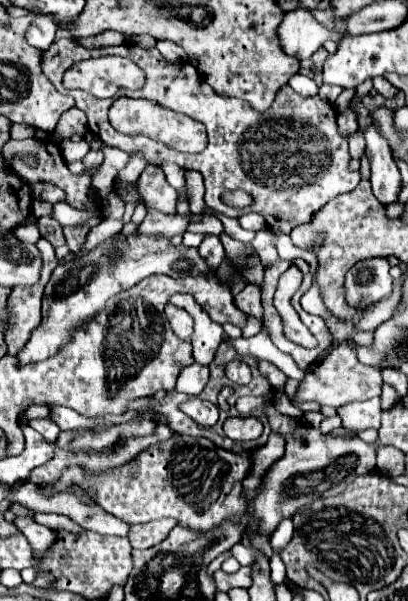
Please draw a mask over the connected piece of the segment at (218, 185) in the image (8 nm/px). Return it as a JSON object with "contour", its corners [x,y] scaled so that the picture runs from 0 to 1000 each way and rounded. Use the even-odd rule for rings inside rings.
{"contour":[[[145,65],[135,68],[120,85],[105,88],[100,115],[110,128],[140,145],[145,155],[174,158],[184,175],[208,185],[218,215],[233,228],[243,228],[257,241],[287,245],[316,258],[346,255],[360,271],[395,275],[400,268],[424,268],[449,281],[483,281],[502,295],[502,338],[507,344],[527,348],[532,354],[583,364],[608,354],[605,346],[571,346],[547,341],[547,321],[556,318],[605,318],[620,328],[615,348],[640,354],[654,374],[674,384],[708,388],[723,374],[752,371],[767,354],[777,354],[806,331],[821,331],[836,321],[865,318],[885,295],[880,285],[855,288],[855,251],[850,235],[826,221],[826,185],[816,175],[772,161],[738,161],[713,145],[694,145],[659,185],[625,188],[615,178],[571,161],[547,161],[493,131],[488,118],[449,101],[449,105],[414,105],[385,82],[350,82],[326,72],[301,72],[287,78],[252,78],[252,82],[203,82],[184,75],[179,65]],[[248,92],[297,92],[316,95],[336,105],[360,128],[355,145],[343,150],[336,161],[375,165],[434,188],[453,188],[478,201],[493,201],[507,211],[512,245],[483,258],[434,255],[400,245],[385,235],[355,228],[311,228],[267,208],[262,185],[272,178],[272,165],[238,165],[208,151],[169,151],[150,138],[150,121],[184,101],[248,95]]]}

